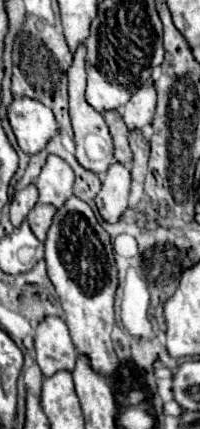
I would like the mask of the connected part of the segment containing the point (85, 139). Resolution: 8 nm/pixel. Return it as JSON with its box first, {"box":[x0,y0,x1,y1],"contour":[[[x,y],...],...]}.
{"box":[69,46,115,176],"contour":[[[81,46],[77,48],[75,56],[73,56],[73,66],[69,68],[69,116],[71,116],[71,124],[73,124],[73,132],[75,132],[75,158],[77,162],[91,170],[93,174],[97,176],[103,176],[107,172],[107,168],[115,162],[113,160],[113,142],[111,142],[111,136],[109,136],[109,128],[103,120],[103,116],[89,108],[87,100],[85,100],[85,89],[87,85],[87,73],[85,65],[86,48]]]}

